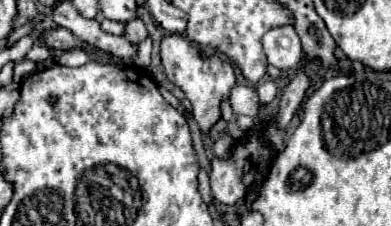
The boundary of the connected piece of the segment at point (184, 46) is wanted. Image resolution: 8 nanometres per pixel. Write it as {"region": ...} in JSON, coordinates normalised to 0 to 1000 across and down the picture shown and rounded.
{"region":[[[435,150],[414,168],[414,292],[419,292],[419,327],[430,336],[430,354],[465,389],[465,407],[476,416],[476,434],[491,451],[496,478],[496,522],[512,558],[512,575],[527,593],[542,549],[563,522],[563,442],[573,425],[588,416],[588,389],[598,381],[604,345],[598,345],[598,310],[583,274],[568,274],[563,257],[542,248],[542,257],[517,257],[491,204],[486,186],[460,159],[460,150]]]}

